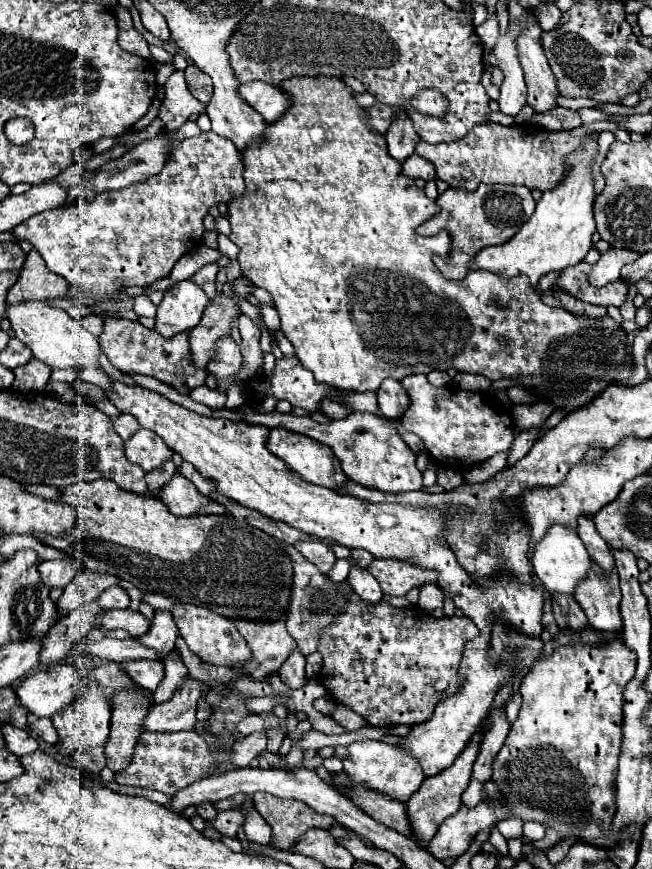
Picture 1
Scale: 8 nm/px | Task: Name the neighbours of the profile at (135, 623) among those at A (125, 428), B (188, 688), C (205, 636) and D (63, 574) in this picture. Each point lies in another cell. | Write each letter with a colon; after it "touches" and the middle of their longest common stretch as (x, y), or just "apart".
A: apart
B: apart
C: apart
D: apart

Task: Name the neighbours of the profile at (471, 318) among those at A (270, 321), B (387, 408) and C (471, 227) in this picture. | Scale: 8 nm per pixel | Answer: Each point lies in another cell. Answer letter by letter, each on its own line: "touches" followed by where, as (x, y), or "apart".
A: touches (278, 316)
B: touches (384, 380)
C: touches (449, 245)

